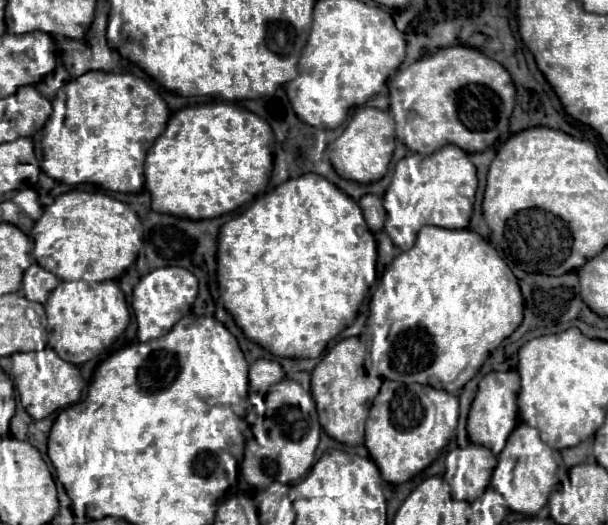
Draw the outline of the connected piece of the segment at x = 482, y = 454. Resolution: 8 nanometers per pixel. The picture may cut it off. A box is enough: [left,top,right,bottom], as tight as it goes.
[452,445,496,503]

